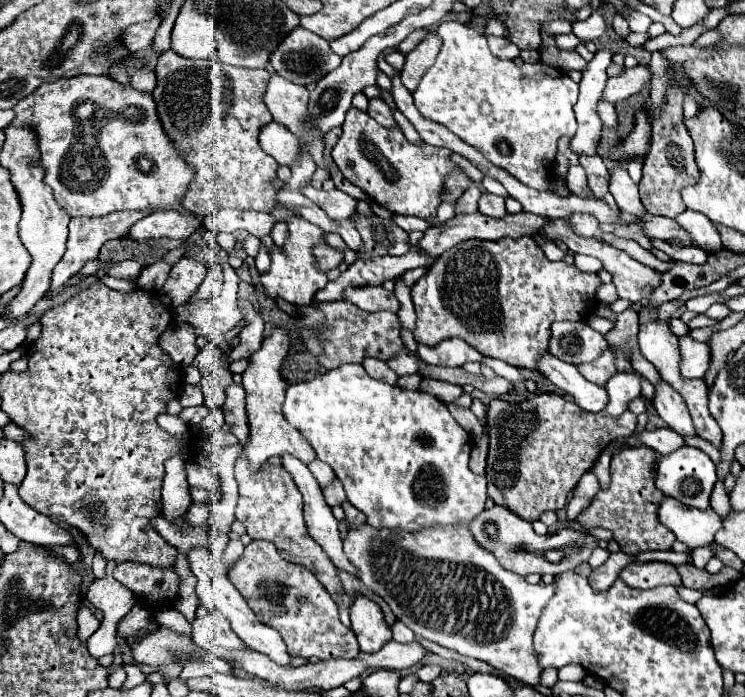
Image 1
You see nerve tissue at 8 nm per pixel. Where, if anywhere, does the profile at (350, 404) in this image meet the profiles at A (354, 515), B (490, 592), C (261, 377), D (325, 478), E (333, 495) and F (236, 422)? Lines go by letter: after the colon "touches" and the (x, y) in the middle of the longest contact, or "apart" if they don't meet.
A: touches (358, 509)
B: touches (415, 530)
C: touches (294, 427)
D: touches (328, 465)
E: touches (343, 487)
F: apart

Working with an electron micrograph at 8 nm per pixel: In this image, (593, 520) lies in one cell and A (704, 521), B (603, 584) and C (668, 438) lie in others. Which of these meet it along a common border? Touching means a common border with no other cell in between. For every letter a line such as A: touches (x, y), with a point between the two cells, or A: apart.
A: touches (662, 523)
B: touches (626, 552)
C: touches (652, 448)

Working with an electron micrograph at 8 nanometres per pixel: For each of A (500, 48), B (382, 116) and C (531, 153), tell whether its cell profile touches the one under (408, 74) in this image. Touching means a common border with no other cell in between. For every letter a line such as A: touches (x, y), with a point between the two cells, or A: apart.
A: apart
B: apart
C: touches (435, 58)

